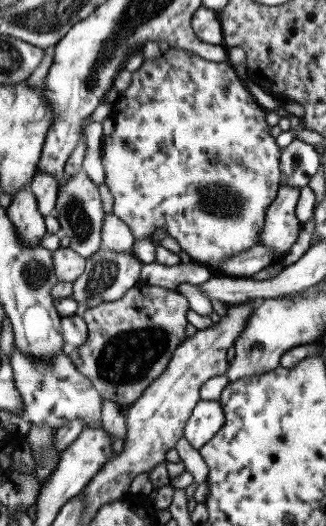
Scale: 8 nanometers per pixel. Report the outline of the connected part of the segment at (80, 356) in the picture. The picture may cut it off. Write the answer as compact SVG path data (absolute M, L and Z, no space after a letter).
M140 285L140 289L130 288L124 295L117 299L116 301L104 302L96 307L89 307L88 309L82 309L79 311L81 318L85 321L87 327L87 338L80 347L64 347L63 352L69 356L69 360L74 364L74 367L84 376L86 379L91 381L91 384L94 386L94 389L101 395L103 399L113 401L114 403L120 405L122 408L128 407L134 400L138 399L141 396L141 393L149 386L149 383L156 379L167 366L167 363L170 361L172 352L185 340L185 327L187 326L186 322L186 311L188 311L188 302L186 298L182 296L178 291L175 290L166 290L156 289L156 286Z

